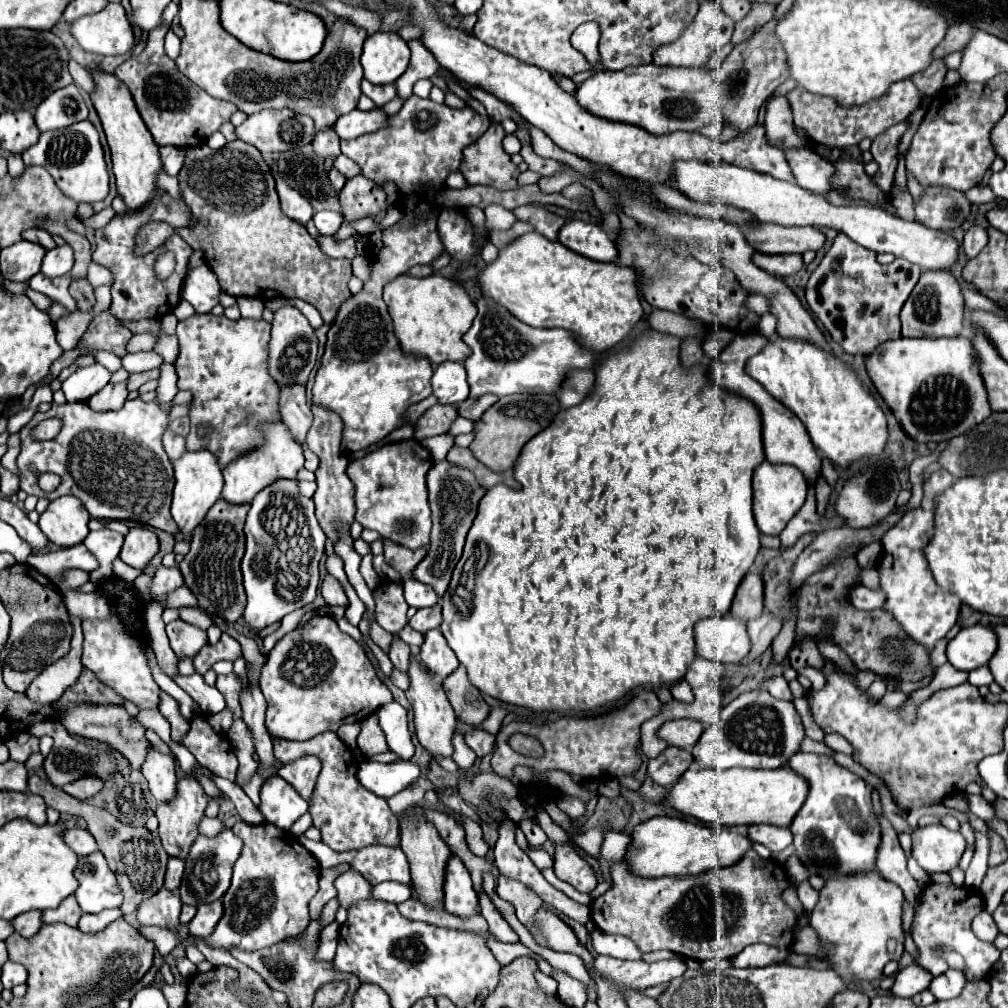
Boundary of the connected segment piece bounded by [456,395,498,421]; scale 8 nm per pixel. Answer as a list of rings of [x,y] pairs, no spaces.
[[[480,395],[480,397],[470,397],[468,401],[462,401],[456,409],[462,417],[470,419],[470,421],[478,421],[482,417],[482,413],[492,407],[498,401],[496,395]]]

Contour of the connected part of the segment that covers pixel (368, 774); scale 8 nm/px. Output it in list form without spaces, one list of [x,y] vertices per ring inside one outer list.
[[[396,759],[394,763],[360,763],[358,781],[380,797],[392,797],[420,777],[420,767],[412,759]]]

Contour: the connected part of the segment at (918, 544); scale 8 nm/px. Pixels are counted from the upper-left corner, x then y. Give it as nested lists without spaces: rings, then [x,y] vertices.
[[[944,469],[932,473],[924,483],[924,499],[920,507],[904,513],[904,517],[882,537],[884,557],[878,565],[880,589],[886,595],[886,603],[882,605],[882,609],[892,613],[896,623],[906,631],[906,635],[922,645],[926,651],[932,651],[934,645],[954,627],[960,611],[960,599],[952,593],[942,593],[936,581],[932,581],[932,573],[922,553],[922,547],[930,541],[934,533],[934,497],[936,493],[948,489],[952,481],[954,477]]]

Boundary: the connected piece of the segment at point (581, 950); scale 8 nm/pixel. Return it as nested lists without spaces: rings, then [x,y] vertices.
[[[538,909],[538,921],[542,927],[544,937],[548,939],[548,943],[552,945],[554,951],[562,951],[562,953],[576,953],[578,957],[584,959],[584,963],[588,965],[588,961],[592,961],[592,955],[586,947],[582,947],[574,935],[574,931],[562,921],[558,919],[554,913]]]

